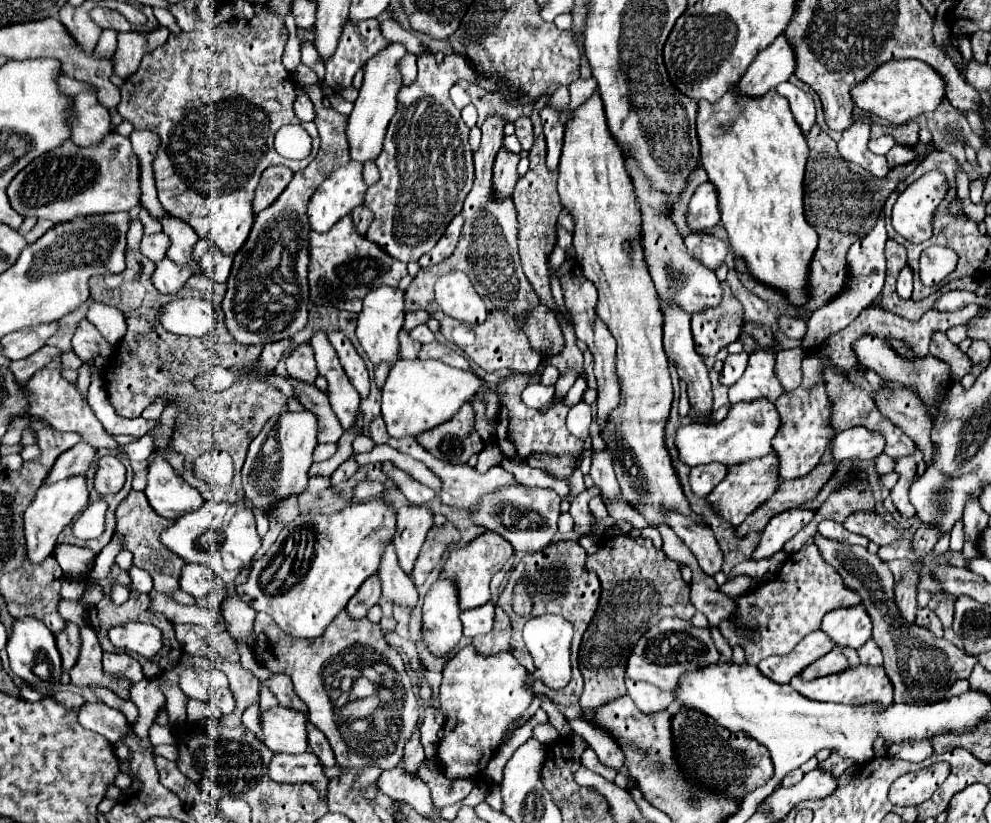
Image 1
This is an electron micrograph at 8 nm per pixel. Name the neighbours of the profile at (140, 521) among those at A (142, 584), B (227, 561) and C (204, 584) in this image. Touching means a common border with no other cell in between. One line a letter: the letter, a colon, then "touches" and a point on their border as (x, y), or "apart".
A: touches (147, 573)
B: touches (168, 548)
C: touches (180, 576)

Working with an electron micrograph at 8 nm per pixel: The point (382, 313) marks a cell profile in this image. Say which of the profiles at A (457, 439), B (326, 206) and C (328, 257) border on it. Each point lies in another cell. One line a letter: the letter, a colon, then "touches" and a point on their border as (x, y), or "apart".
A: apart
B: apart
C: touches (375, 288)

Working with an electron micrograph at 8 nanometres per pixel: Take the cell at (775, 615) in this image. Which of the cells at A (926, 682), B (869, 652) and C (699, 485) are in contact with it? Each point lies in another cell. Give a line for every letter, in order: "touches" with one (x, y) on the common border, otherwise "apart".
A: touches (838, 572)
B: apart
C: apart

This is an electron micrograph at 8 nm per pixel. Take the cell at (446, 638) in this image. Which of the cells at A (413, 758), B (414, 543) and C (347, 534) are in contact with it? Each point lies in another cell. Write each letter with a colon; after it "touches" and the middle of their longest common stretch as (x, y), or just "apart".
A: apart
B: apart
C: apart

